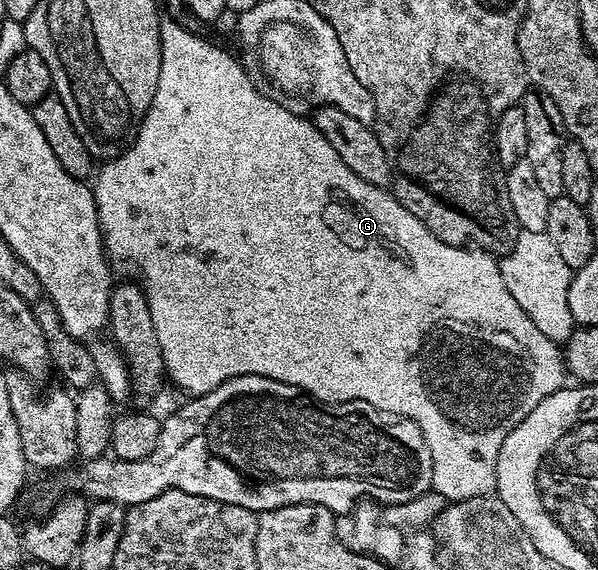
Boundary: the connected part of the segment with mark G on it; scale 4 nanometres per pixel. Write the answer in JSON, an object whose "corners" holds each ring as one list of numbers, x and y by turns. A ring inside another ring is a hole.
{"corners":[[164,19,160,22,160,42,162,43,162,67,158,71,158,91,154,91,154,99,142,119,140,129,136,132,134,143,128,149,125,149,119,157,113,157,110,161,105,161,95,170,94,188,92,194,96,200,96,210,100,220,100,233,104,236,104,251,108,254,108,264,112,267,113,274,123,275,125,278,132,279,137,275,136,269,140,272,139,280,144,286,144,294,150,303,150,319,154,319,154,332,158,334,158,347,162,351,164,368,167,376,172,377,172,381,180,389,185,389,188,395,192,397,201,397,203,393,208,393,214,387,218,387,226,379,234,379,238,375,262,375,266,379,274,379,278,383,286,383,298,387,302,392,308,393,316,401,326,403,338,403,339,401,365,401,370,403,374,408,382,410,383,413,392,413,395,417,408,417,422,431,422,439,426,439,426,447,430,447,430,459,432,460,432,489,443,495,445,502,465,501,475,497,487,497,496,488,496,464,498,463,498,451,506,439,506,435,546,395,554,391,565,388,566,366,562,358,562,349,557,342,551,341,546,335,542,335,534,323,530,321,530,316,522,311,517,300,510,295,506,289,506,283,502,279,500,262,491,252,475,247,465,247,463,245,451,245,438,235,434,235,428,230,421,221,402,203,397,201,395,196,387,188,371,185,366,179,362,179,342,163,337,151,326,141,326,136,322,135,318,127,306,116,295,117,290,110,284,105,279,105,276,101,271,101,268,97,263,97,258,90,252,86,252,81,248,78,248,73,227,53,224,49,219,49,216,45,211,45,208,41,203,41,196,33,191,33,190,28,171,19]]}

